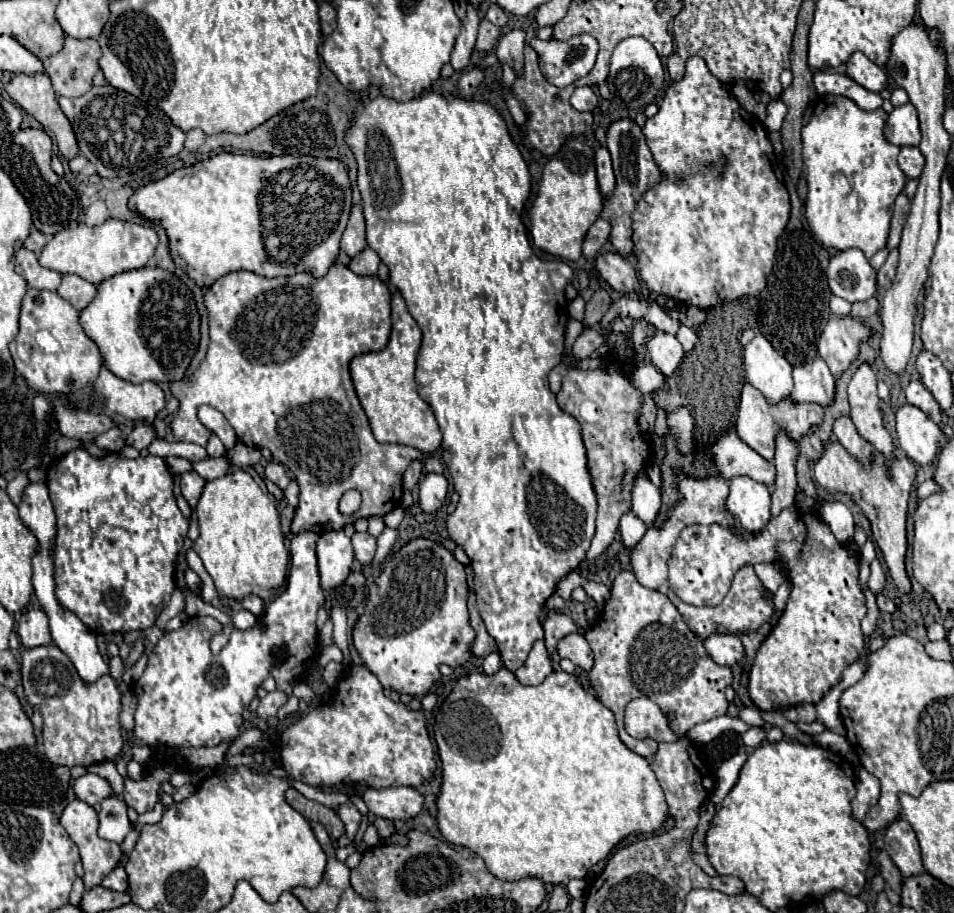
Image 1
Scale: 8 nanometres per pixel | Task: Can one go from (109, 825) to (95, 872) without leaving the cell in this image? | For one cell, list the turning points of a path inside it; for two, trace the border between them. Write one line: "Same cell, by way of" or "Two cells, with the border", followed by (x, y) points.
Two cells, with the border (96, 808), (98, 819), (98, 836), (100, 838), (103, 838), (104, 840), (109, 840), (110, 842), (117, 842), (118, 844), (121, 844)

